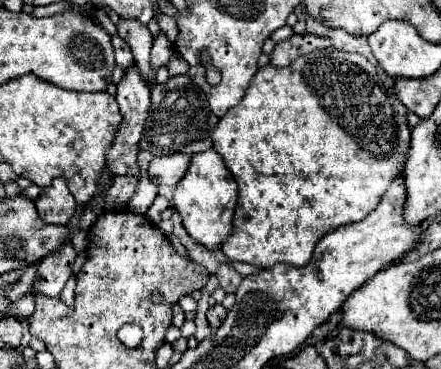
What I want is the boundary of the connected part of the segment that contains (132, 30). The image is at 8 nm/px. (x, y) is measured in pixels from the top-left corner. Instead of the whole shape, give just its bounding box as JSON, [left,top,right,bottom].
[117,19,153,83]

